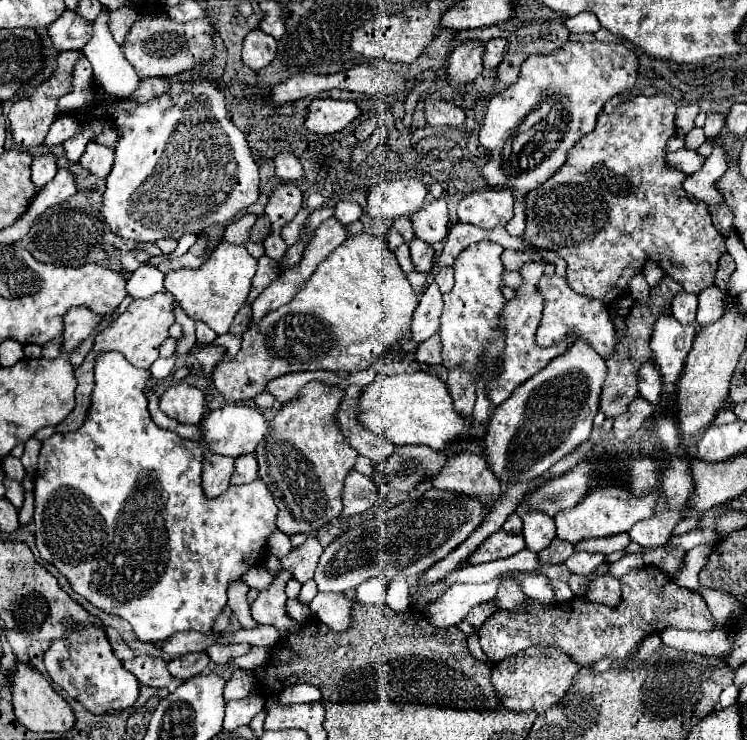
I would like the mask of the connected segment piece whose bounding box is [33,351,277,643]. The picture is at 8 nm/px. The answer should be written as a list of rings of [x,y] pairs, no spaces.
[[[105,351],[105,353],[97,355],[93,371],[95,371],[95,389],[91,393],[91,405],[89,405],[83,425],[77,431],[57,433],[57,435],[45,439],[41,453],[39,453],[35,489],[33,489],[33,495],[35,495],[33,523],[35,523],[35,545],[41,553],[41,559],[55,565],[59,569],[59,573],[67,577],[73,591],[83,595],[85,599],[89,599],[91,605],[97,605],[101,611],[119,615],[125,621],[129,621],[133,625],[133,631],[139,641],[159,643],[159,641],[165,641],[173,633],[189,631],[189,629],[213,635],[211,625],[227,605],[227,585],[231,583],[231,579],[243,577],[243,573],[247,569],[251,569],[253,565],[259,563],[259,561],[251,559],[251,551],[257,551],[257,549],[263,551],[265,543],[275,527],[277,505],[273,501],[273,495],[269,493],[269,489],[263,481],[253,481],[253,483],[245,483],[241,487],[231,487],[231,489],[227,489],[227,493],[219,495],[217,499],[207,499],[201,489],[203,455],[201,455],[199,441],[193,443],[191,439],[183,439],[173,431],[157,427],[147,411],[143,387],[149,381],[151,373],[147,369],[133,367],[119,351]]]

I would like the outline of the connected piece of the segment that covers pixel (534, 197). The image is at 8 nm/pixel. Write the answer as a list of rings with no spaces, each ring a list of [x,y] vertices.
[[[653,95],[653,97],[635,97],[631,101],[623,101],[619,103],[611,113],[601,113],[597,117],[597,125],[591,133],[583,135],[583,139],[579,139],[571,151],[567,151],[567,161],[563,163],[563,167],[547,179],[547,183],[539,185],[535,191],[529,191],[527,197],[525,197],[525,221],[527,221],[527,227],[525,227],[525,233],[523,233],[523,243],[527,247],[539,247],[539,249],[549,249],[553,253],[557,253],[559,257],[563,257],[567,261],[567,281],[569,285],[573,287],[573,291],[577,293],[585,293],[585,295],[591,295],[593,299],[599,299],[603,303],[607,303],[609,307],[615,307],[615,301],[619,297],[623,297],[623,293],[627,293],[627,287],[629,287],[629,281],[633,279],[633,275],[641,273],[643,271],[643,265],[647,259],[653,259],[661,265],[661,269],[671,275],[675,281],[679,281],[683,285],[685,291],[689,293],[695,293],[699,295],[703,289],[711,287],[713,285],[713,279],[715,279],[715,271],[717,271],[717,261],[719,257],[727,251],[725,249],[725,243],[723,243],[723,237],[721,233],[713,227],[711,223],[711,215],[707,211],[707,205],[703,201],[697,201],[695,197],[689,197],[681,183],[685,179],[683,173],[675,171],[675,169],[669,169],[663,161],[663,155],[665,155],[665,143],[667,139],[675,133],[675,111],[677,111],[677,105],[669,99],[666,95]]]

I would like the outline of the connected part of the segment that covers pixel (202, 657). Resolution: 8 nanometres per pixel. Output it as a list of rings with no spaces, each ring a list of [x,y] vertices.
[[[189,653],[185,657],[177,657],[173,661],[169,661],[169,673],[177,679],[177,681],[187,681],[195,675],[199,675],[207,665],[209,665],[209,655],[207,653]]]

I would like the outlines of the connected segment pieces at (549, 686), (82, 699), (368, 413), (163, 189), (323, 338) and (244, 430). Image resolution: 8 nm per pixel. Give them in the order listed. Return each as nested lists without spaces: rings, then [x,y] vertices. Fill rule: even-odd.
[[[533,645],[517,655],[511,655],[491,667],[491,683],[501,703],[511,711],[537,711],[543,713],[547,707],[557,703],[571,687],[577,675],[575,661],[565,655],[559,647]]]
[[[85,627],[75,631],[75,641],[53,641],[51,649],[45,653],[43,661],[51,681],[95,715],[103,715],[107,711],[127,711],[133,707],[139,697],[139,681],[129,671],[123,671],[121,661],[109,647],[107,635],[103,631],[95,631],[95,627]]]
[[[415,371],[415,373],[405,373],[405,375],[379,375],[371,385],[365,387],[363,395],[359,397],[359,409],[357,409],[359,421],[369,427],[375,433],[381,433],[389,437],[395,445],[425,445],[435,451],[443,451],[451,447],[453,443],[479,443],[487,435],[487,423],[481,423],[475,427],[473,417],[463,417],[455,411],[453,399],[447,391],[447,383],[437,377],[435,373],[427,371]]]
[[[195,75],[189,81],[175,83],[167,95],[151,103],[137,105],[121,101],[117,109],[123,135],[115,147],[115,163],[107,177],[99,211],[115,235],[137,243],[157,243],[165,237],[179,239],[185,233],[197,233],[209,225],[225,225],[241,209],[257,201],[259,167],[245,135],[227,117],[223,91],[211,87],[211,79]]]
[[[357,233],[317,265],[315,273],[299,287],[287,305],[269,311],[259,323],[249,323],[241,335],[243,341],[239,353],[233,357],[225,353],[217,363],[217,375],[213,371],[213,385],[217,385],[227,399],[253,399],[263,391],[267,381],[285,373],[317,369],[351,373],[367,369],[389,351],[391,343],[411,337],[411,317],[417,303],[419,297],[401,271],[395,255],[389,251],[387,241],[377,235]]]
[[[225,405],[217,411],[209,411],[199,425],[201,425],[201,441],[207,445],[207,449],[215,455],[227,455],[227,457],[237,457],[241,453],[255,453],[257,443],[265,437],[263,431],[269,431],[267,419],[259,411],[243,405]]]

